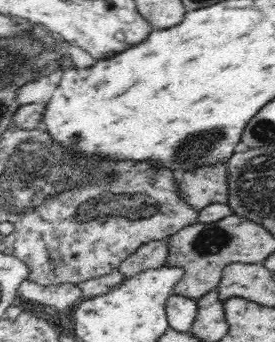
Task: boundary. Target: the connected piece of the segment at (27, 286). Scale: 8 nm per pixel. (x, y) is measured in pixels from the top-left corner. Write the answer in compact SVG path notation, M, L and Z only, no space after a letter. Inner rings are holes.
M29 279L22 281L17 291L31 301L32 306L51 305L65 313L82 300L78 284L62 283L58 286L41 286Z

